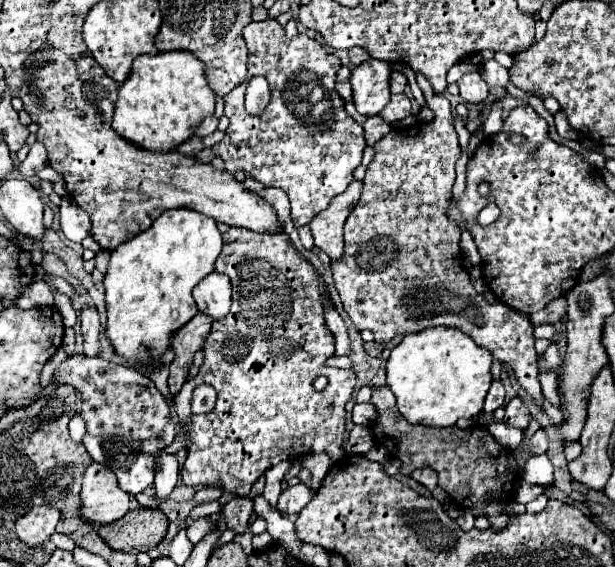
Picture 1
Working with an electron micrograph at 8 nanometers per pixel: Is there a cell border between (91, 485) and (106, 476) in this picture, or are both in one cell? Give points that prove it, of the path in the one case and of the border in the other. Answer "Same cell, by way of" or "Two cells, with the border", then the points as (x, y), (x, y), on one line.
Same cell, by way of (98, 479)

